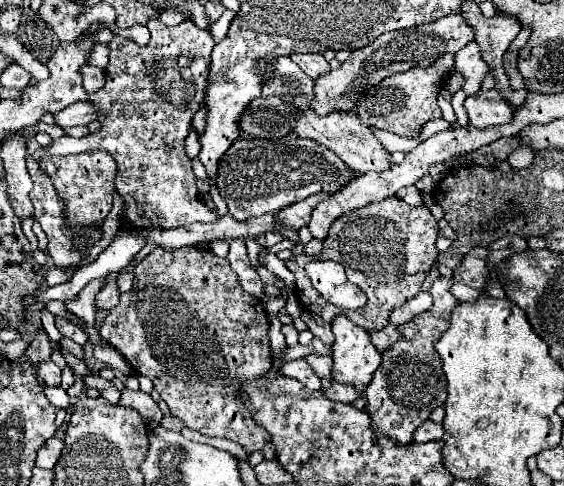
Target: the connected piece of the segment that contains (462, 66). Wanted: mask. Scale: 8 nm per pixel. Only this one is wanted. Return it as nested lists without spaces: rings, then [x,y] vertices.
[[[475,41],[455,53],[455,69],[465,77],[461,87],[465,95],[475,95],[481,87],[483,77],[487,75],[487,63],[481,59],[481,51]]]

